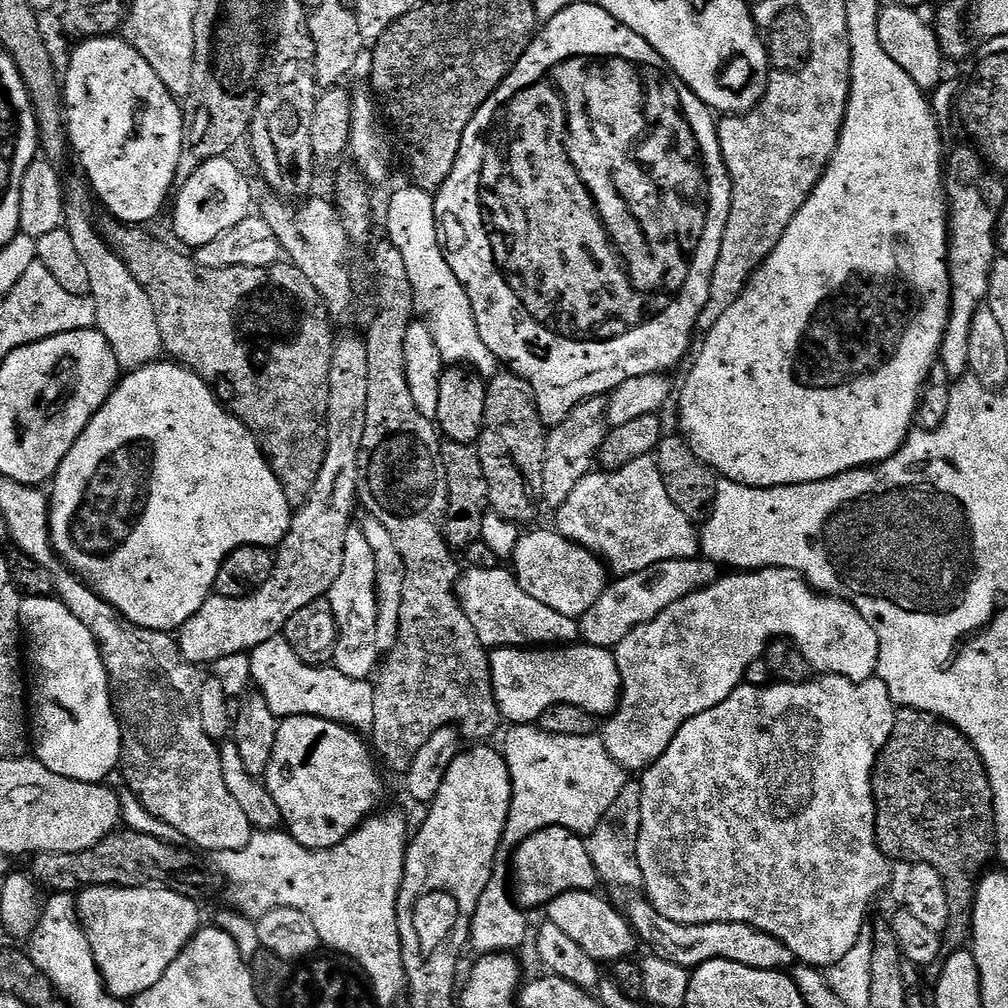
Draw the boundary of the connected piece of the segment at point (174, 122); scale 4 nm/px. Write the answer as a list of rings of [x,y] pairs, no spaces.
[[[95,36],[92,40],[81,40],[75,45],[72,57],[68,60],[68,73],[62,76],[62,95],[66,103],[66,123],[68,125],[68,137],[71,147],[80,155],[80,164],[88,171],[87,183],[91,191],[113,211],[111,212],[123,224],[134,224],[137,226],[147,225],[147,220],[152,220],[164,208],[164,203],[169,203],[170,193],[173,191],[175,182],[175,171],[178,168],[180,155],[184,153],[184,113],[181,101],[173,96],[170,89],[164,85],[162,78],[142,58],[142,54],[133,44],[129,44],[127,39],[115,36]]]

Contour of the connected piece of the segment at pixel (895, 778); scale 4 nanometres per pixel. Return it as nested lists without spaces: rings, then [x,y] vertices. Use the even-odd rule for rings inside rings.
[[[917,708],[896,709],[894,730],[886,742],[886,746],[876,755],[876,765],[872,768],[872,801],[876,804],[876,845],[890,862],[909,861],[933,866],[938,874],[942,874],[942,882],[946,882],[946,898],[950,898],[950,910],[953,917],[967,917],[972,911],[972,904],[976,900],[976,885],[982,875],[984,863],[993,859],[996,852],[996,815],[992,801],[992,787],[986,766],[978,754],[978,750],[971,744],[967,736],[963,736],[952,724],[935,716],[932,712],[923,712]]]

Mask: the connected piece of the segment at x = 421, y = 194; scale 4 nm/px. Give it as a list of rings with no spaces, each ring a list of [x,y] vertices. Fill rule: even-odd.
[[[415,186],[407,187],[398,189],[388,200],[386,236],[400,251],[406,274],[410,274],[416,307],[430,326],[434,342],[438,342],[438,350],[449,365],[467,366],[481,376],[491,378],[498,371],[498,361],[490,346],[482,342],[482,334],[478,334],[478,322],[474,322],[470,298],[462,282],[458,282],[454,270],[450,270],[448,259],[444,257],[442,232],[438,227],[433,193]]]

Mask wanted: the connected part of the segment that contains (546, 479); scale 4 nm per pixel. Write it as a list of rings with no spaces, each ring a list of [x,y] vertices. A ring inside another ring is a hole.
[[[603,399],[584,400],[560,424],[547,433],[548,445],[542,466],[542,500],[545,505],[558,506],[570,498],[574,486],[593,471],[600,455],[600,447],[610,431],[608,406]]]

